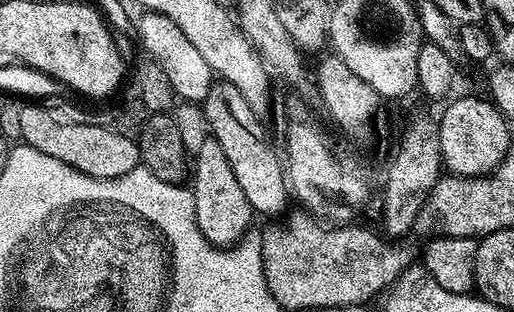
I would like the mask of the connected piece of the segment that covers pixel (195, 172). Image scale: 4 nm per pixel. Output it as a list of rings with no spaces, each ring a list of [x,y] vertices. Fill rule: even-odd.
[[[210,137],[202,145],[202,149],[194,153],[194,166],[190,175],[190,190],[202,237],[206,237],[206,241],[210,241],[215,247],[230,247],[239,243],[241,236],[253,226],[254,212],[250,201],[246,201],[246,193],[242,193],[242,188],[238,186],[234,169],[230,169],[230,161],[226,161],[226,153],[222,153],[222,145],[218,145],[216,139]]]

